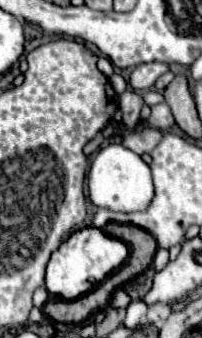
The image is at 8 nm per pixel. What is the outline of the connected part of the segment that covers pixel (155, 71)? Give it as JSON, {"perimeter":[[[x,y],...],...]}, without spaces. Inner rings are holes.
{"perimeter":[[[151,62],[151,64],[139,64],[133,72],[131,72],[131,78],[129,78],[129,84],[133,90],[149,90],[153,88],[155,80],[165,74],[169,68],[167,64],[161,64],[161,62]]]}

